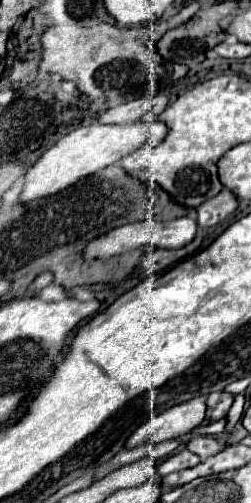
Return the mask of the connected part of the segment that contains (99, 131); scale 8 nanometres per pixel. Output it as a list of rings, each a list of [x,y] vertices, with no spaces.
[[[153,119],[149,123],[143,123],[143,121],[125,123],[125,125],[93,123],[87,127],[79,127],[67,133],[63,139],[59,139],[51,149],[47,149],[41,155],[41,159],[27,171],[25,185],[21,191],[21,203],[55,195],[57,191],[63,191],[65,187],[77,183],[77,179],[83,179],[85,175],[93,175],[93,171],[99,171],[101,167],[119,163],[125,155],[139,149],[151,137],[155,137],[157,141],[163,141],[165,135],[167,135],[167,125],[161,123],[159,119]]]

